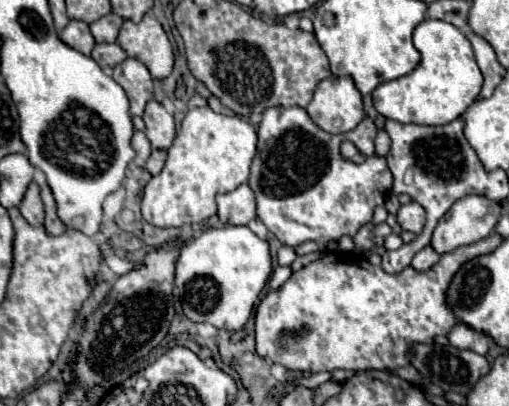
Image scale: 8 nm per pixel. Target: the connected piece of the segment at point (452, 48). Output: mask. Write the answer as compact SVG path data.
M424 20L416 26L414 30L414 46L416 50L420 50L422 60L418 64L418 68L402 78L390 80L380 84L374 92L374 108L390 120L398 120L404 124L426 124L426 126L440 126L440 124L448 124L452 120L456 120L458 116L464 114L464 110L478 98L480 88L482 88L482 72L474 60L474 52L472 52L472 44L470 40L458 30L454 28L454 24L446 24L444 20Z

